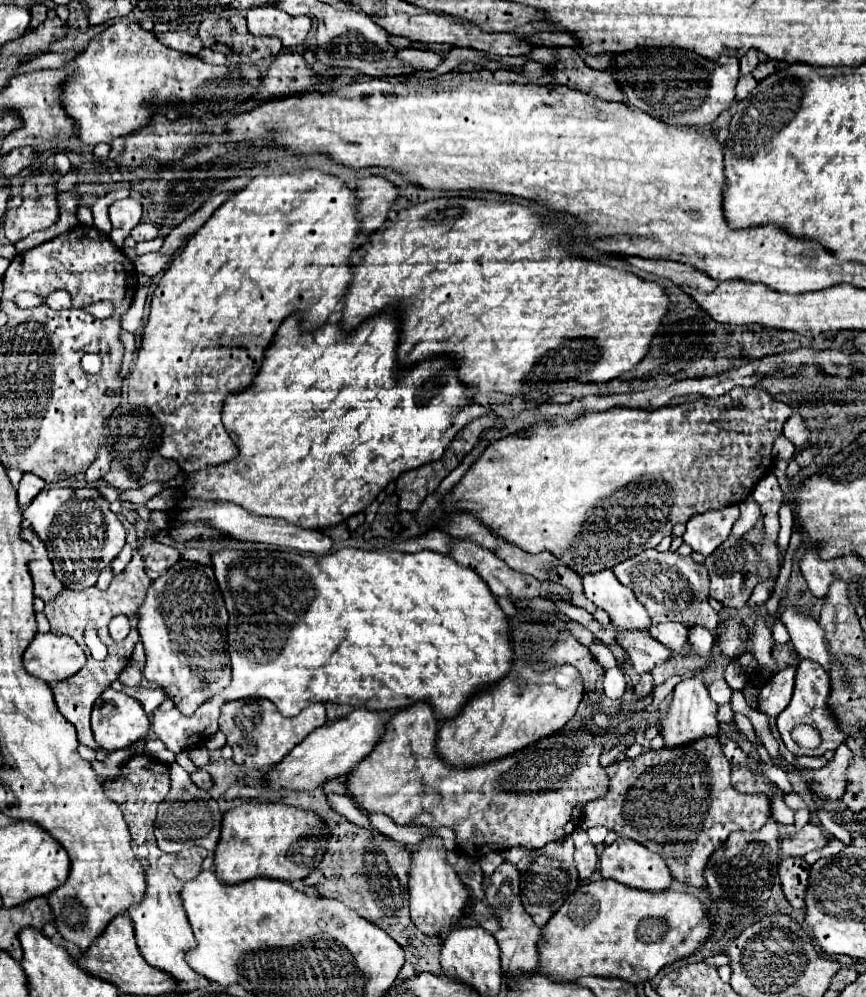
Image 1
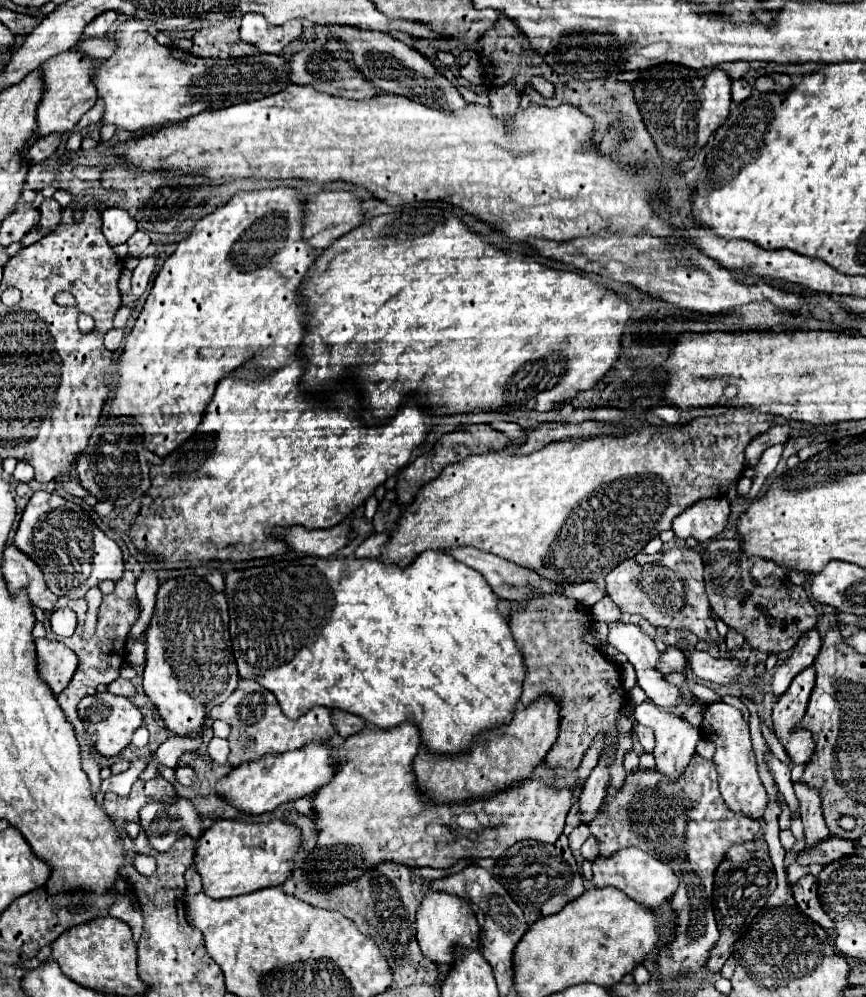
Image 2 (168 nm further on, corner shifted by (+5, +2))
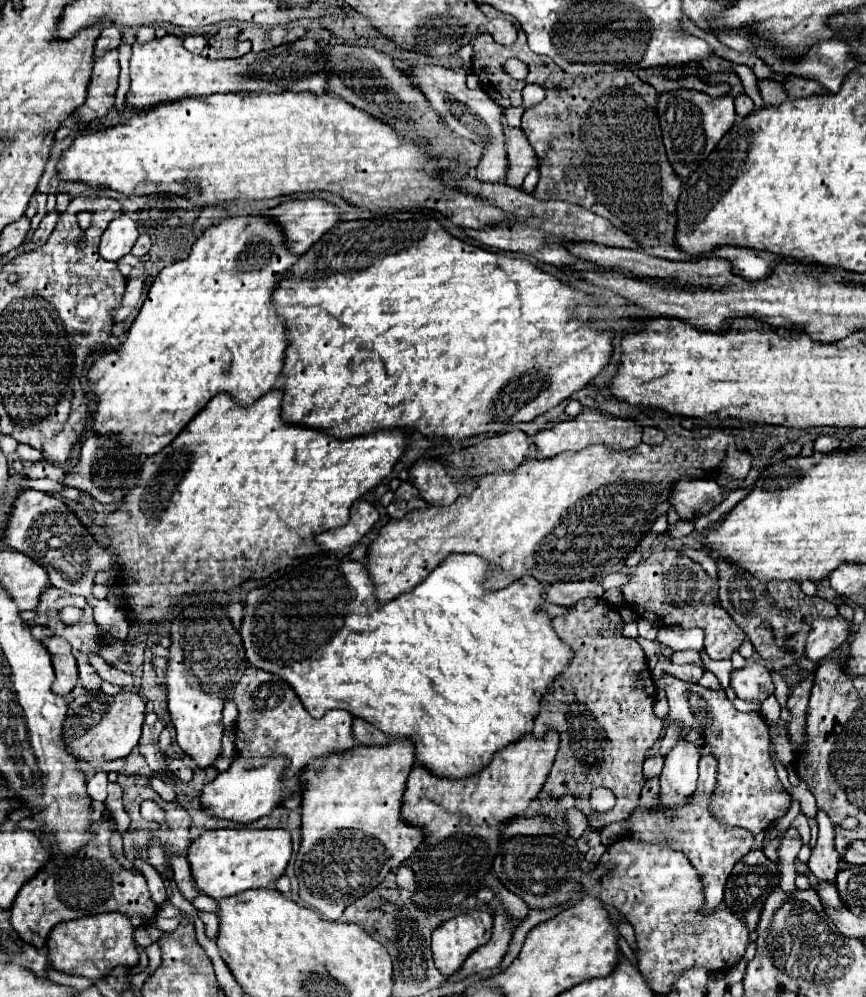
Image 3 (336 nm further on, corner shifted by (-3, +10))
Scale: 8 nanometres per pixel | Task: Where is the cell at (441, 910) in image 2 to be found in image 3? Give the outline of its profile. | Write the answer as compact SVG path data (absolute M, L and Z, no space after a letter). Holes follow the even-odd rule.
M472 914L438 926L432 934L432 958L444 978L456 974L466 958L490 940L492 916Z

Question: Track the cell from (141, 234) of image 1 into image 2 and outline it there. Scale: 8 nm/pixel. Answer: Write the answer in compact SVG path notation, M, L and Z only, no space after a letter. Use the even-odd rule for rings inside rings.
M136 230L130 238L128 238L128 252L130 254L134 254L134 256L142 256L142 252L146 250L146 246L150 244L152 240L150 240L150 236L146 234L146 232L142 232L142 230Z

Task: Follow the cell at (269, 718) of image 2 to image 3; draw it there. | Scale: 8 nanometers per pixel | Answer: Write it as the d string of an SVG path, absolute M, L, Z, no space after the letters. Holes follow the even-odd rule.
M248 666L240 684L234 690L234 702L238 706L236 720L236 750L244 758L276 758L284 756L288 760L288 776L296 776L302 768L314 760L330 756L330 752L344 752L354 746L352 736L352 714L346 710L330 710L320 720L312 718L300 704L292 686L288 686L280 676L268 674L254 666Z

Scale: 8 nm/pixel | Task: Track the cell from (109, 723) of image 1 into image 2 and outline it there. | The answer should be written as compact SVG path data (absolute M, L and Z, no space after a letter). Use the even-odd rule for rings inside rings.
M96 692L86 696L78 704L78 714L80 714L80 720L84 722L86 732L92 736L96 752L100 756L116 756L120 750L124 750L130 744L134 730L144 724L140 710L128 698L114 696L110 692L102 692L102 694Z

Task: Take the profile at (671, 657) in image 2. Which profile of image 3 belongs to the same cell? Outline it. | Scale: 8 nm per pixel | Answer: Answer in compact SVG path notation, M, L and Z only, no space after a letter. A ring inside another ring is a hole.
M660 656L658 665L662 667L663 672L676 676L684 682L692 682L692 684L696 684L704 674L704 670L700 666L694 666L694 664L677 665L664 656Z

